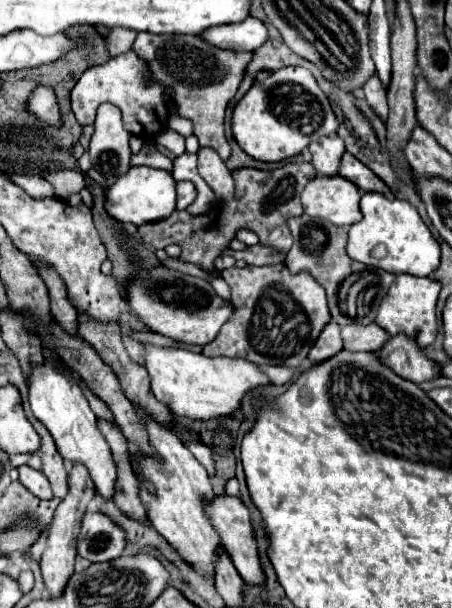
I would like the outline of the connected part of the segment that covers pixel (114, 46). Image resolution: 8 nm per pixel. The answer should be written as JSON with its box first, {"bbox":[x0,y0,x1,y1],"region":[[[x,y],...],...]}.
{"bbox":[107,28,137,58],"region":[[[111,28],[111,34],[107,36],[109,56],[115,58],[115,56],[131,50],[135,38],[137,38],[135,30],[129,30],[129,28]]]}

